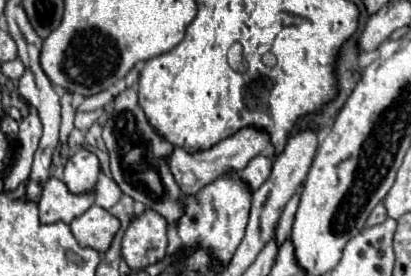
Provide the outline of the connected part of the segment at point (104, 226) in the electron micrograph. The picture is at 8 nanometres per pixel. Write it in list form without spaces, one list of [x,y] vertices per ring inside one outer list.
[[[93,204],[81,218],[75,218],[69,226],[83,248],[107,252],[115,234],[121,228],[121,222],[105,208]]]

